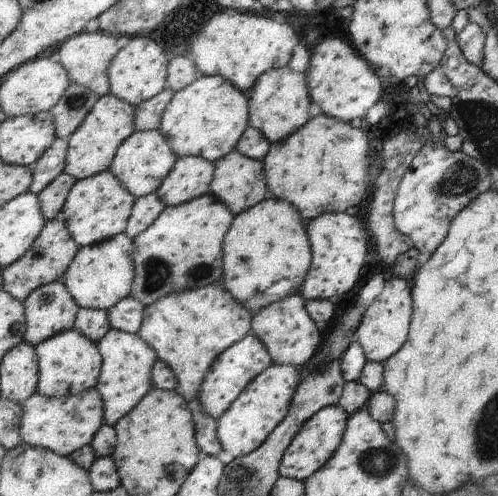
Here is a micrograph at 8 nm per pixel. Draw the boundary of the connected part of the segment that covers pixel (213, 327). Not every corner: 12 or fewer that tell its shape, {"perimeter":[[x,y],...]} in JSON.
{"perimeter":[[221,283],[145,306],[139,335],[175,371],[203,455],[223,450],[200,386],[253,313]]}

